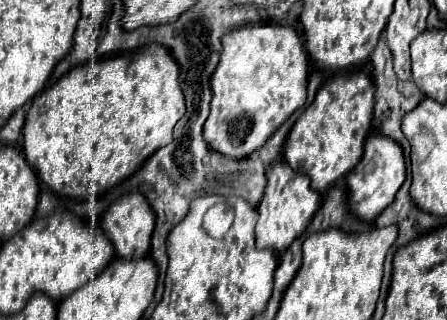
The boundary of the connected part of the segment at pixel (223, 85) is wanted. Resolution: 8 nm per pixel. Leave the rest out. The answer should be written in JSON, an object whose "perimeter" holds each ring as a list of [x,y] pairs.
{"perimeter":[[[255,23],[223,37],[221,61],[211,77],[211,113],[203,125],[205,143],[231,159],[243,159],[281,127],[305,103],[309,57],[293,27]]]}

